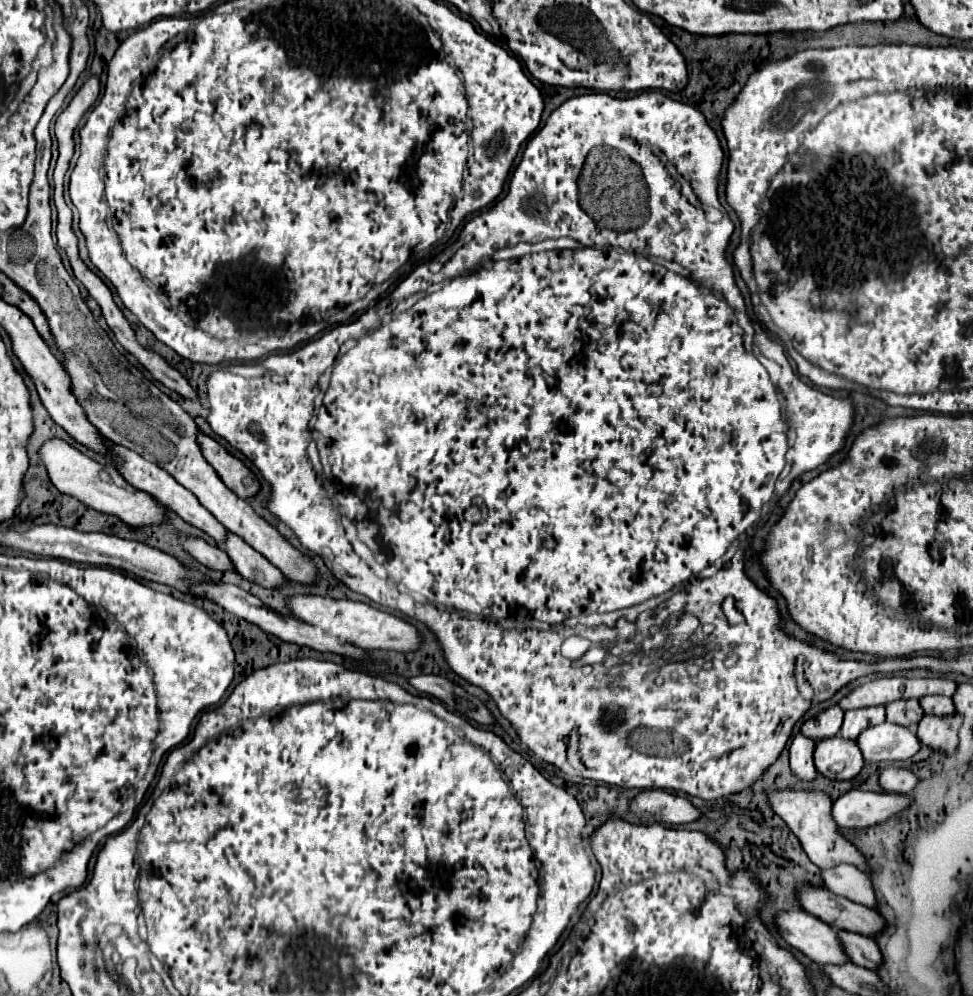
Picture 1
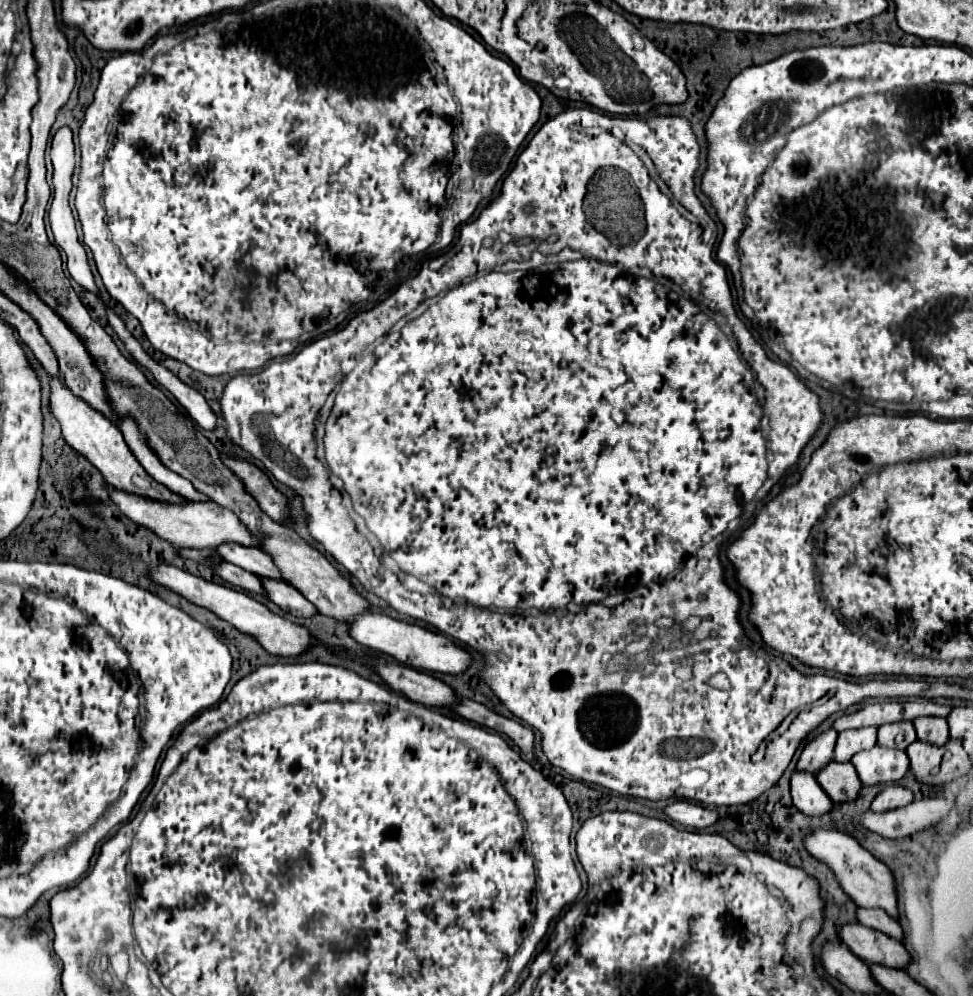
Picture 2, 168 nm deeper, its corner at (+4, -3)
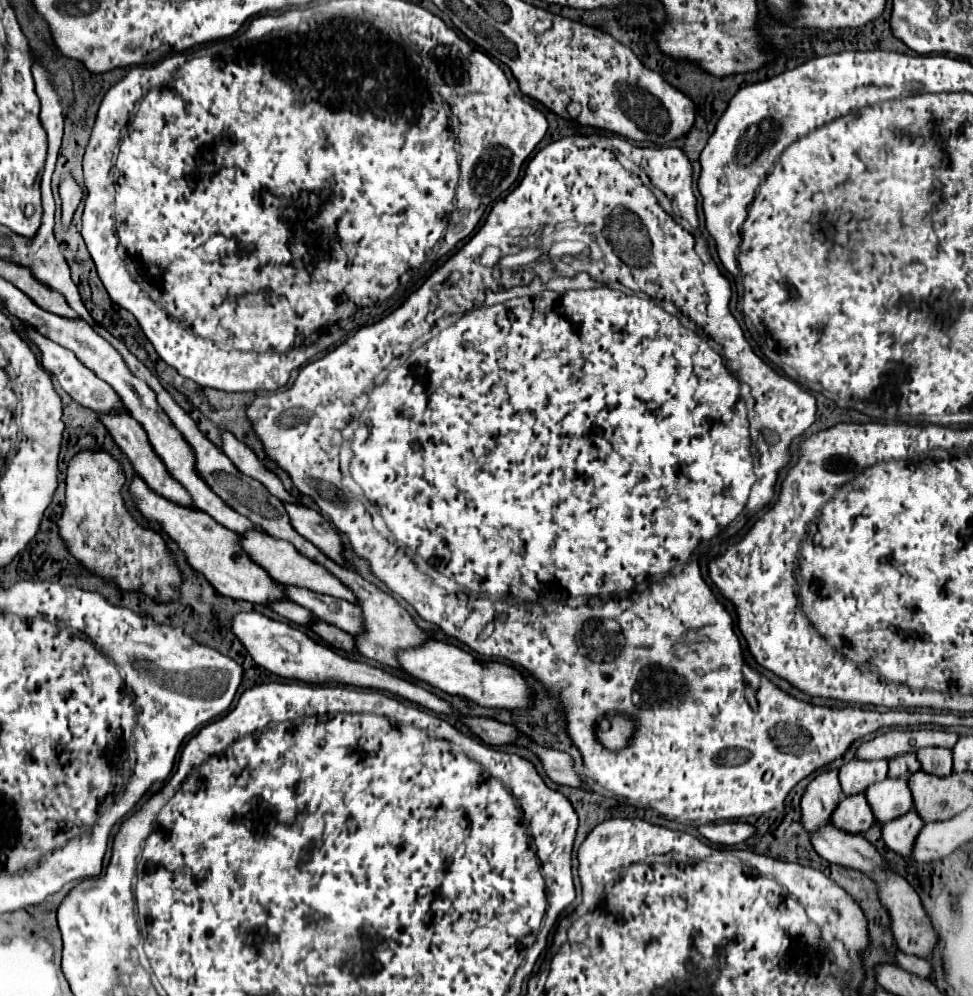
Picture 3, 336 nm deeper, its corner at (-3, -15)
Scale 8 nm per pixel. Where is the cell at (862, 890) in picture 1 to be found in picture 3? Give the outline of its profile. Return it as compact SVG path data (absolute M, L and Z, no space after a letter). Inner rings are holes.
M896 951L896 963L902 969L906 969L906 971L910 971L914 975L920 975L920 977L930 977L930 971L932 971L932 967L930 967L930 963L926 959L916 957L916 955L908 955L904 951Z

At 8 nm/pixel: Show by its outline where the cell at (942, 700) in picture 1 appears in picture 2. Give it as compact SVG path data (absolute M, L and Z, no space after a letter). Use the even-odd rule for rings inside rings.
M919 717L913 721L913 727L917 731L917 739L921 739L923 743L945 745L945 741L949 739L947 721L941 717Z

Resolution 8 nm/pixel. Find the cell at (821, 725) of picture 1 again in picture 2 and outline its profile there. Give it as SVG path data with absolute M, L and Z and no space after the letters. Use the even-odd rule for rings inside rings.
M829 729L827 733L821 733L815 741L811 741L803 749L803 753L797 761L797 771L817 775L825 765L831 763L835 741L837 741L837 731L835 729Z

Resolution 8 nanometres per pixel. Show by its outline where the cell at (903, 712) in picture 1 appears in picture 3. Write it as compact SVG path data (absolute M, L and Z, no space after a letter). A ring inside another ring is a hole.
M908 751L908 753L902 753L902 755L888 759L888 767L890 767L892 777L900 777L900 775L910 777L916 769L920 769L920 761L914 751Z

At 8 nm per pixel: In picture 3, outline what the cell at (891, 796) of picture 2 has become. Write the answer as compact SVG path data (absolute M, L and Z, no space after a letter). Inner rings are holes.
M912 809L908 813L904 813L902 817L892 819L886 825L882 825L882 839L892 851L896 851L904 857L910 857L914 839L918 835L918 831L922 829L922 825L924 825L922 817Z

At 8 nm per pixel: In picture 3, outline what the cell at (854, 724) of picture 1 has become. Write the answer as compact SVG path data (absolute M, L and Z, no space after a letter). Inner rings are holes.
M854 757L852 761L848 761L840 767L840 785L842 785L844 795L864 793L870 783L880 781L886 775L888 775L888 761L886 759L864 761L864 759Z

